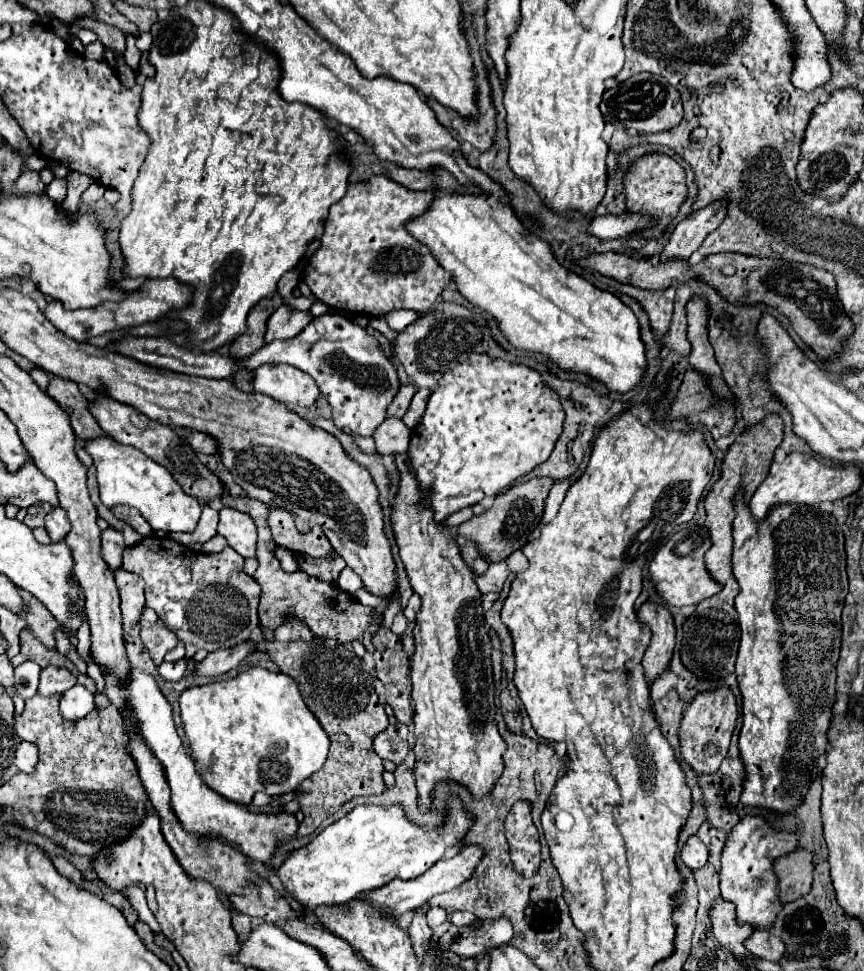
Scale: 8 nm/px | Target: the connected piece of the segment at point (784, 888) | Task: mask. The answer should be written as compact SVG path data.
M805 848L783 856L775 862L779 876L779 898L783 902L793 902L807 896L813 882L813 854Z

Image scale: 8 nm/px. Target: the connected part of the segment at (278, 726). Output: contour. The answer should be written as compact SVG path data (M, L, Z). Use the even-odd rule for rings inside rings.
M249 668L247 672L241 672L229 680L193 686L181 694L179 702L183 728L205 784L235 804L249 806L255 792L265 792L269 796L291 792L303 780L315 774L327 760L327 734L323 728L319 728L319 722L315 716L311 716L311 710L307 710L295 680L281 672Z

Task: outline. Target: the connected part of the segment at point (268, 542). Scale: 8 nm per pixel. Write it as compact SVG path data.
M221 496L221 502L225 506L235 508L235 510L247 512L257 524L257 532L259 532L259 542L257 542L259 568L257 568L253 578L261 586L259 620L261 620L263 628L275 630L283 622L283 614L291 612L287 616L295 616L295 618L303 620L311 628L311 632L315 636L327 636L327 638L333 638L333 640L339 640L339 642L351 642L355 638L361 638L363 630L371 622L379 622L381 624L381 614L375 614L375 610L369 608L369 606L361 606L355 598L351 598L339 586L323 584L321 580L315 580L313 576L307 576L307 573L301 570L293 573L281 570L281 566L279 566L279 562L277 562L275 554L273 554L275 542L271 538L271 530L267 528L267 512L269 512L269 508L263 502L259 502L255 498L231 498L231 496Z

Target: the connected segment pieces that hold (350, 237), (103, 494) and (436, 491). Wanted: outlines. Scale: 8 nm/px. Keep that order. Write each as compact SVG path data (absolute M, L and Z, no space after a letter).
M371 176L369 182L349 184L345 198L333 204L329 210L325 232L321 236L321 248L305 266L303 280L317 300L341 312L363 312L369 316L385 316L391 310L427 312L441 296L447 282L451 282L451 276L433 258L429 248L407 232L405 224L423 216L433 198L433 192L413 192L387 176Z
M99 438L85 442L85 450L93 456L97 468L97 482L99 482L99 498L105 506L125 504L133 506L141 512L141 516L151 524L153 530L165 532L193 532L199 516L201 504L197 498L183 492L183 488L175 482L171 472L161 464L155 464L143 452L117 444L111 438Z
M471 354L467 362L445 372L437 388L427 400L421 422L411 432L409 456L423 490L431 490L427 504L435 512L435 520L447 520L453 512L481 502L485 496L505 492L519 476L529 474L537 464L545 462L555 448L563 430L565 412L559 396L541 376L525 364L489 358L487 354Z

